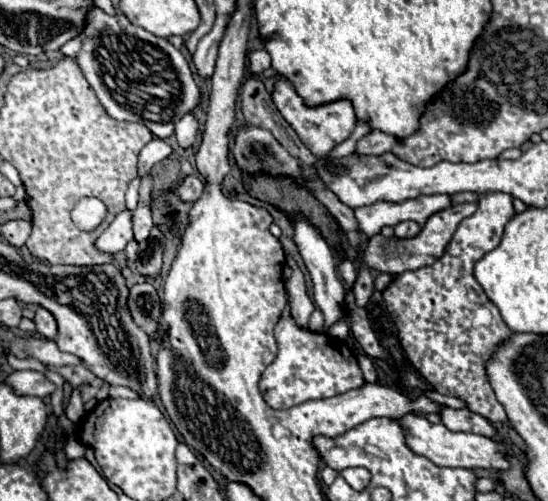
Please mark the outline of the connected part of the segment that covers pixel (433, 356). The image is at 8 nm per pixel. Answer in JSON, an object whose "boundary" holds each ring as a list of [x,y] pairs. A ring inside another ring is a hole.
{"boundary":[[[498,191],[482,195],[476,213],[460,223],[446,253],[434,265],[394,277],[382,293],[398,327],[398,341],[414,369],[438,393],[462,399],[466,409],[482,415],[490,423],[504,423],[506,413],[490,387],[486,363],[500,345],[510,341],[512,331],[474,279],[472,269],[478,259],[500,245],[504,227],[512,217],[514,207],[510,195]],[[480,313],[488,313],[488,321],[478,323]]]}

